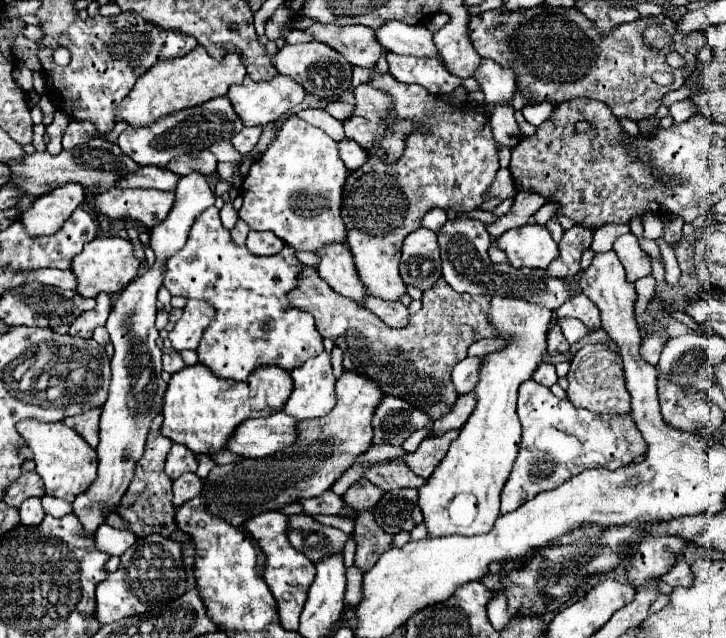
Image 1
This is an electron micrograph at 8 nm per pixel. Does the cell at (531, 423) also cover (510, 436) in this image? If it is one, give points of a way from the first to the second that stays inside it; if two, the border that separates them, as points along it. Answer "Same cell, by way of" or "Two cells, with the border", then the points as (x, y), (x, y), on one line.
Two cells, with the border (501, 515), (501, 493), (512, 473), (521, 442), (521, 424), (517, 415), (517, 393), (522, 382), (532, 379)

